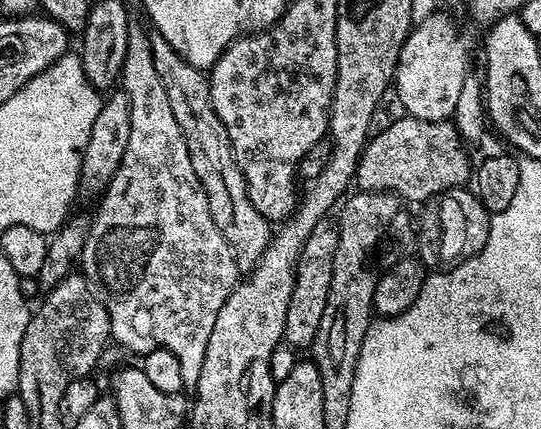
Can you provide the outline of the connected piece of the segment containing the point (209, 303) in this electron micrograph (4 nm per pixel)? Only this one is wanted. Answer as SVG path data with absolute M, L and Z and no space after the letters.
M136 23L129 24L128 27L126 59L119 80L122 82L123 93L130 99L130 143L126 143L122 163L112 176L111 183L106 186L99 198L99 200L101 199L100 206L96 209L96 218L91 218L88 226L86 243L79 264L84 265L82 276L96 290L101 303L106 307L112 328L111 340L117 341L115 344L121 350L123 350L122 348L129 349L130 352L137 353L137 355L143 355L155 349L170 351L170 355L177 357L179 365L182 366L184 389L192 391L195 390L198 383L198 375L202 375L202 359L206 359L206 343L210 343L210 331L214 331L214 319L218 319L218 311L222 311L222 303L226 303L226 299L232 294L232 289L238 283L236 256L230 251L222 231L218 231L218 227L210 215L210 207L206 203L206 191L202 191L202 183L198 183L198 175L194 175L194 163L190 163L190 151L186 151L186 139L178 127L178 119L174 119L174 111L170 111L170 102L166 99L166 90L162 88L162 79L158 79L158 70L154 68L154 55L149 34L144 34L143 27Z

